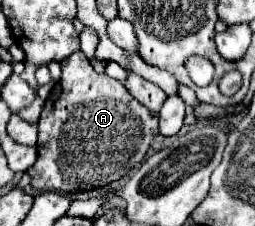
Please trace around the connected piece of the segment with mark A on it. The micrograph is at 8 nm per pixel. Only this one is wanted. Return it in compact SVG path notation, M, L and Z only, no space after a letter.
M78 52L62 62L62 76L52 88L38 122L38 160L28 170L34 190L84 192L112 184L136 168L154 136L158 136L158 114L138 104L124 86L98 74L90 60Z

